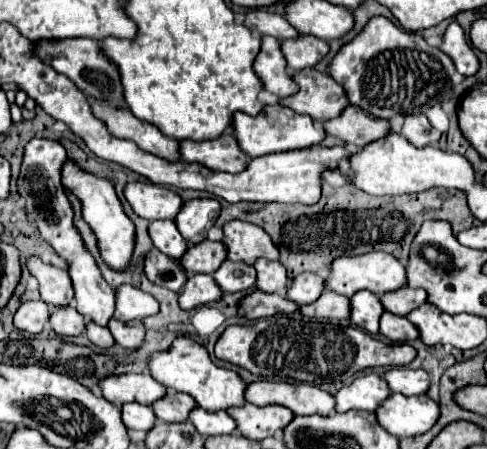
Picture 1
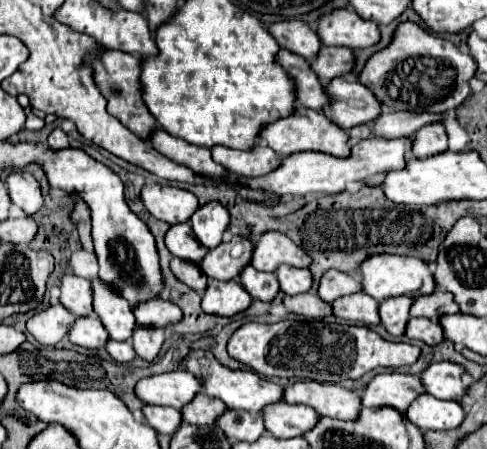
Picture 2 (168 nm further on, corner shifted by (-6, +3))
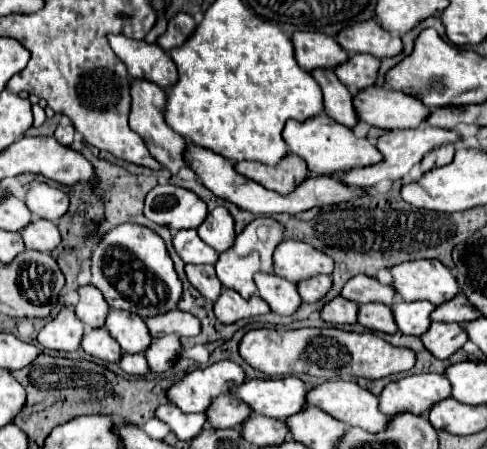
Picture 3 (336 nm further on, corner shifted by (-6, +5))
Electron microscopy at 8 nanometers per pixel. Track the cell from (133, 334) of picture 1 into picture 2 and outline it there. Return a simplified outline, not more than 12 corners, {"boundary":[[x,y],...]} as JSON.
{"boundary":[[134,329],[132,343],[148,363],[162,353],[162,329]]}

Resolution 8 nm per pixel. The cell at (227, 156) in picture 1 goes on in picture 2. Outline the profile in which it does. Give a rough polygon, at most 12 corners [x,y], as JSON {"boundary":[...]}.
{"boundary":[[258,143],[254,151],[210,149],[232,175],[262,177],[280,167],[280,155]]}

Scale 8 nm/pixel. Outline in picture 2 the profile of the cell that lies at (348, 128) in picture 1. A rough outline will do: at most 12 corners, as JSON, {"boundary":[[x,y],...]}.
{"boundary":[[382,113],[370,127],[376,137],[414,135],[444,123],[434,113]]}

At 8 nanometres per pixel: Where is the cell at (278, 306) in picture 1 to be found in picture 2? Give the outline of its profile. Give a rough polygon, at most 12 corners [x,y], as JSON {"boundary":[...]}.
{"boundary":[[314,293],[286,295],[284,305],[304,317],[328,317],[332,305]]}

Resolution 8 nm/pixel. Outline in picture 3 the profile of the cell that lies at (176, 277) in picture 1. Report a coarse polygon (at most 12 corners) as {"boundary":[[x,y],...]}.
{"boundary":[[184,265],[188,281],[208,299],[222,291],[214,265]]}

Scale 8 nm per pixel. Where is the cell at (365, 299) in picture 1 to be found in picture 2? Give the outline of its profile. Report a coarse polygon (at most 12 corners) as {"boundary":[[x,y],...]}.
{"boundary":[[394,297],[380,303],[382,325],[404,335],[412,299]]}

